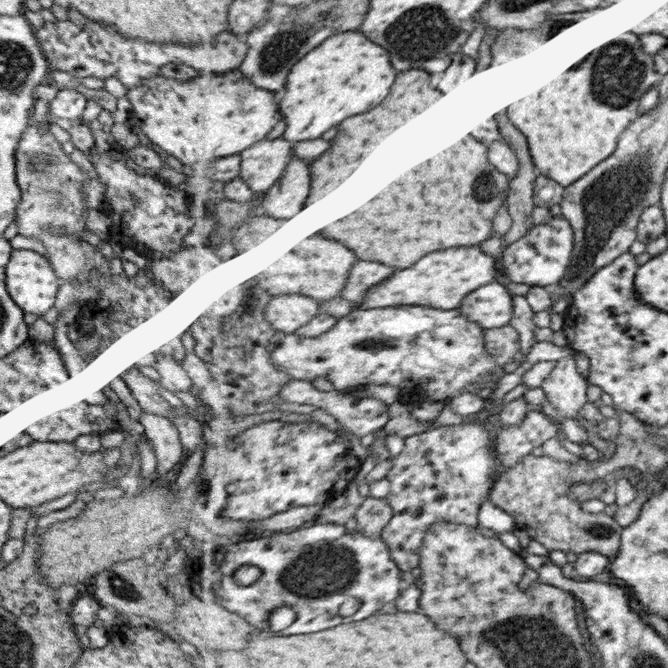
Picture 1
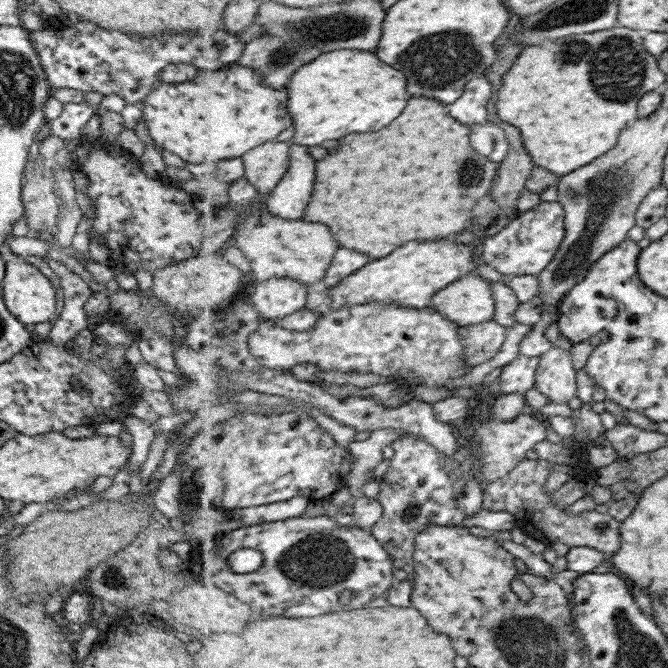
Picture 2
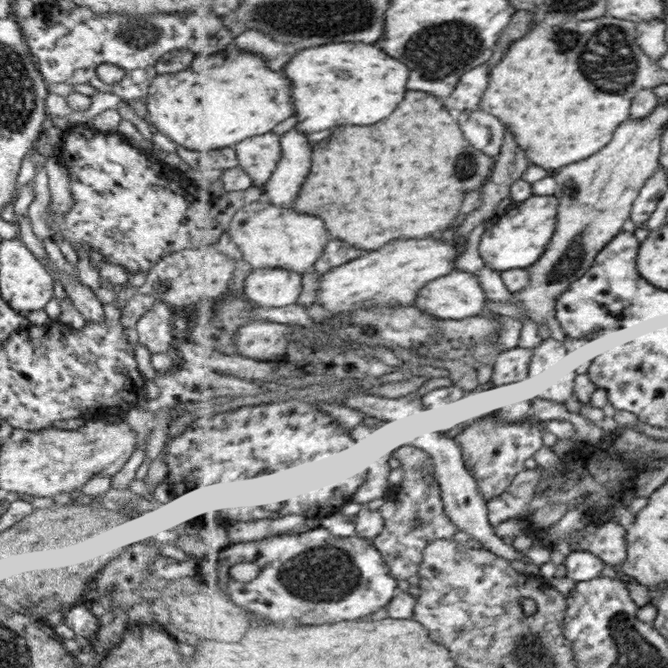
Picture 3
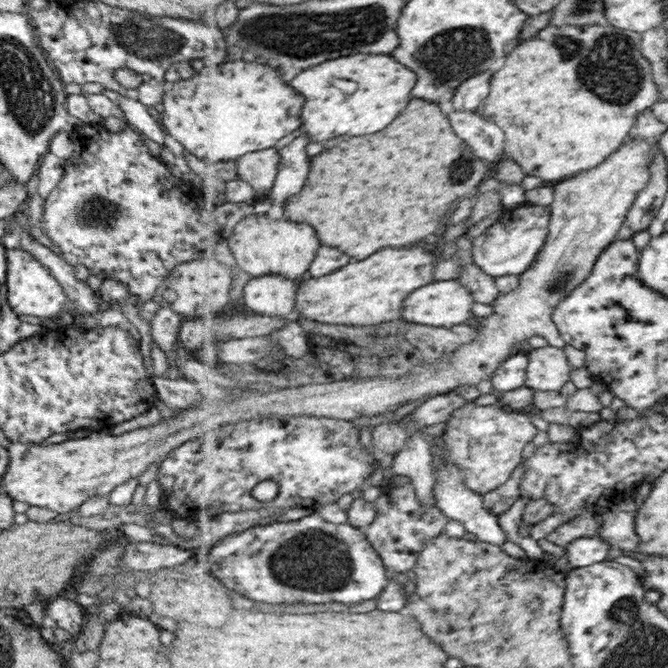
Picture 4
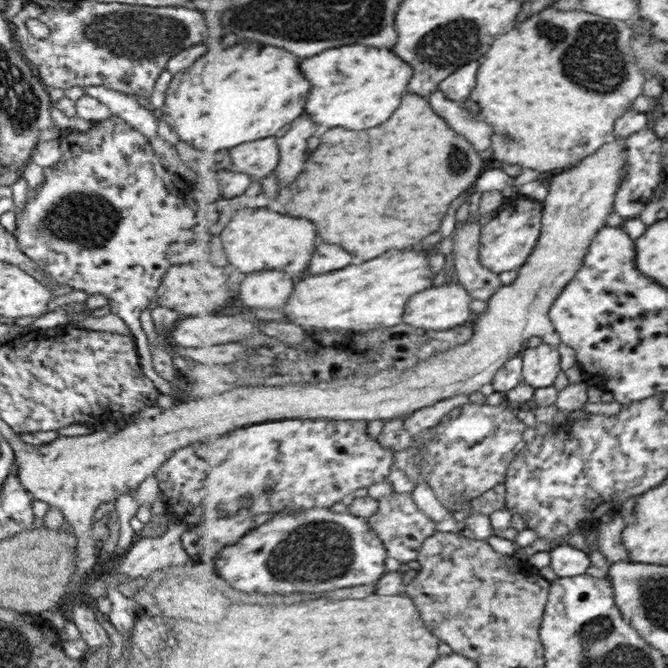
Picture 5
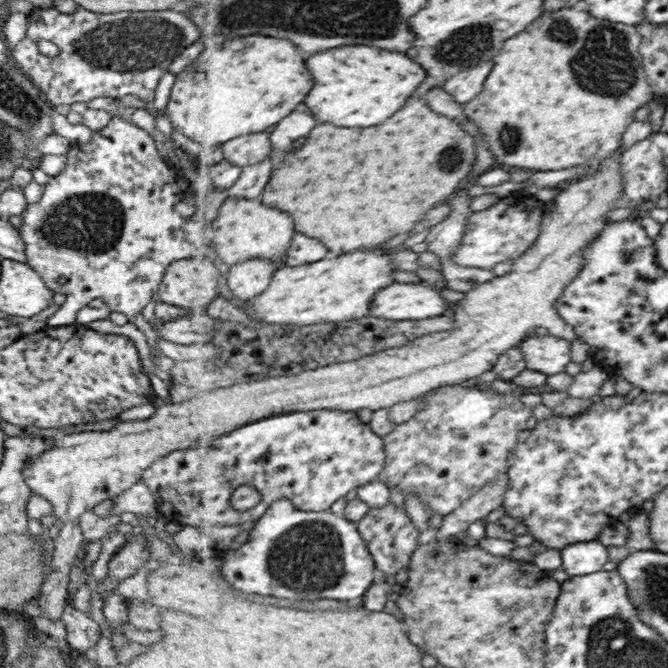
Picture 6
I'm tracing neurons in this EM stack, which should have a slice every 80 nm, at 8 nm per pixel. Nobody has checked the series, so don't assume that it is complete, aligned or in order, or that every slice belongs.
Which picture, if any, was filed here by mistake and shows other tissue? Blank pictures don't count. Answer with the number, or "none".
none

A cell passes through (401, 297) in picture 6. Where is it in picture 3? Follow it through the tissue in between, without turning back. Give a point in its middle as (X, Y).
(459, 296)

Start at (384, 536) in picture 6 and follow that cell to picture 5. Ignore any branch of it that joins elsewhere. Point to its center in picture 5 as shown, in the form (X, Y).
(400, 521)

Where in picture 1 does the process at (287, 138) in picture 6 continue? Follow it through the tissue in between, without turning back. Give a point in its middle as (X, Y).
(286, 199)

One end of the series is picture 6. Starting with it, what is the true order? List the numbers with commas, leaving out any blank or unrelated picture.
6, 5, 4, 3, 2, 1

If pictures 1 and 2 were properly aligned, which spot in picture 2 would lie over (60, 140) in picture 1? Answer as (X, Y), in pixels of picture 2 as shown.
(62, 155)

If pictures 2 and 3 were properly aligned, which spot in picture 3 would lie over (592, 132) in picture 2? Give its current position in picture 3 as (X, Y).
(589, 125)

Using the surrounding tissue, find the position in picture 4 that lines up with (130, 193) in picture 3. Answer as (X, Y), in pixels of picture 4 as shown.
(141, 201)

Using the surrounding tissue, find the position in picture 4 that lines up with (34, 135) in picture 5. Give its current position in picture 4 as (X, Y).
(48, 128)

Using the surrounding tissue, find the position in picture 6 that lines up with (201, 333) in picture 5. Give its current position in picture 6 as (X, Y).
(194, 331)

